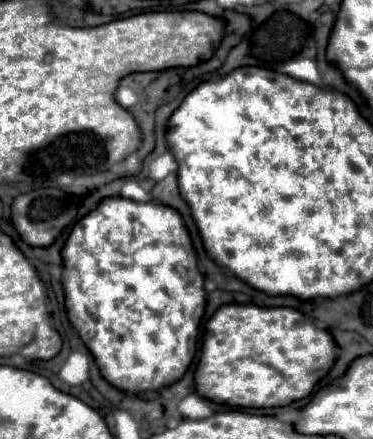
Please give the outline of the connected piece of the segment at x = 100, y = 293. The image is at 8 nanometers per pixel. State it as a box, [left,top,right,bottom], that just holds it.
[61,196,205,394]

